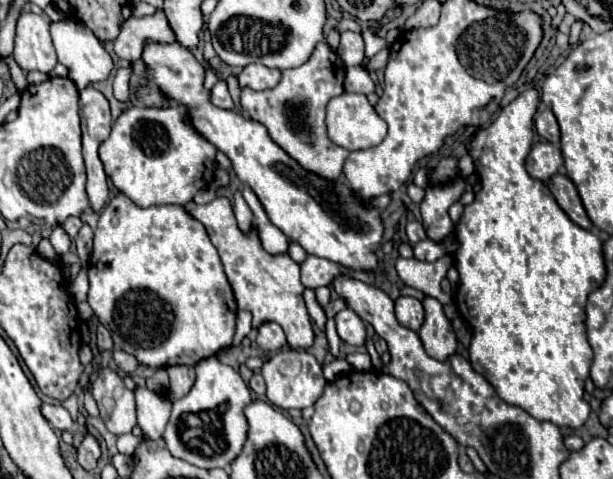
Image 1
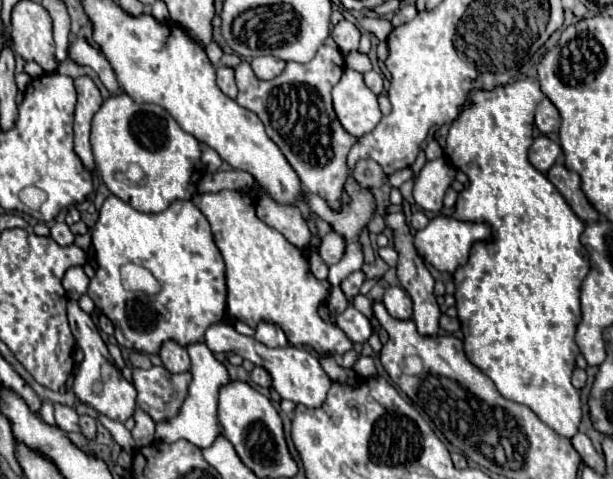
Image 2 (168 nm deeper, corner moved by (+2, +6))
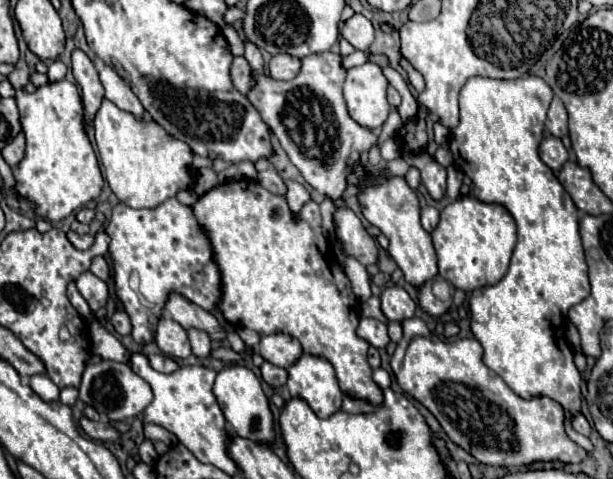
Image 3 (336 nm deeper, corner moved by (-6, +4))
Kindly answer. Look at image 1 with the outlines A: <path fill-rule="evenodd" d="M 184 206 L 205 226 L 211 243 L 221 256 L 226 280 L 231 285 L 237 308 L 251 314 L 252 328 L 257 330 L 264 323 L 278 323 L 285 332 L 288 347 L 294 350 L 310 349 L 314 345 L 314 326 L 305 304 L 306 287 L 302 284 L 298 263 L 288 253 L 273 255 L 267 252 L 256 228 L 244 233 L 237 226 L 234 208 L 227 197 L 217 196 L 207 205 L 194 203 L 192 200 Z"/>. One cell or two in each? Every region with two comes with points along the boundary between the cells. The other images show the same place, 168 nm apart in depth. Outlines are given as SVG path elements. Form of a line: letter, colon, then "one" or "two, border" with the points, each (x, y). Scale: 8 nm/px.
A: one

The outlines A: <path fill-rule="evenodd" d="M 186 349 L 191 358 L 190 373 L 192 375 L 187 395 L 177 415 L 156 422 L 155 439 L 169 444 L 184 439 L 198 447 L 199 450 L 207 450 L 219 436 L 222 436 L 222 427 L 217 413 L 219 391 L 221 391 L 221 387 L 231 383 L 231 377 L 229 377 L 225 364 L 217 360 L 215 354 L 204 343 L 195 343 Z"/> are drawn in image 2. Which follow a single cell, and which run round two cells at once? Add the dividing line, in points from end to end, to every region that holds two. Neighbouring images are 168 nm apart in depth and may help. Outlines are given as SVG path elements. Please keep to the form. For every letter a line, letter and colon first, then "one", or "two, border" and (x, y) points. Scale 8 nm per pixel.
A: one

